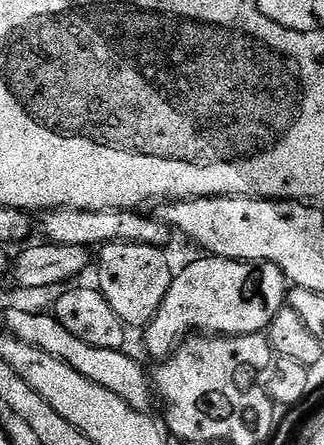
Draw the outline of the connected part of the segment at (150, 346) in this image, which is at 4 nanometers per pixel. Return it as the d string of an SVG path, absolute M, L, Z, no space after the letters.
M201 257L186 265L173 276L173 284L159 305L159 313L149 326L144 328L145 347L153 361L161 361L172 352L175 344L186 333L204 333L206 335L260 335L268 332L275 313L287 303L287 280L278 267L270 263L252 263L246 259L219 259Z

